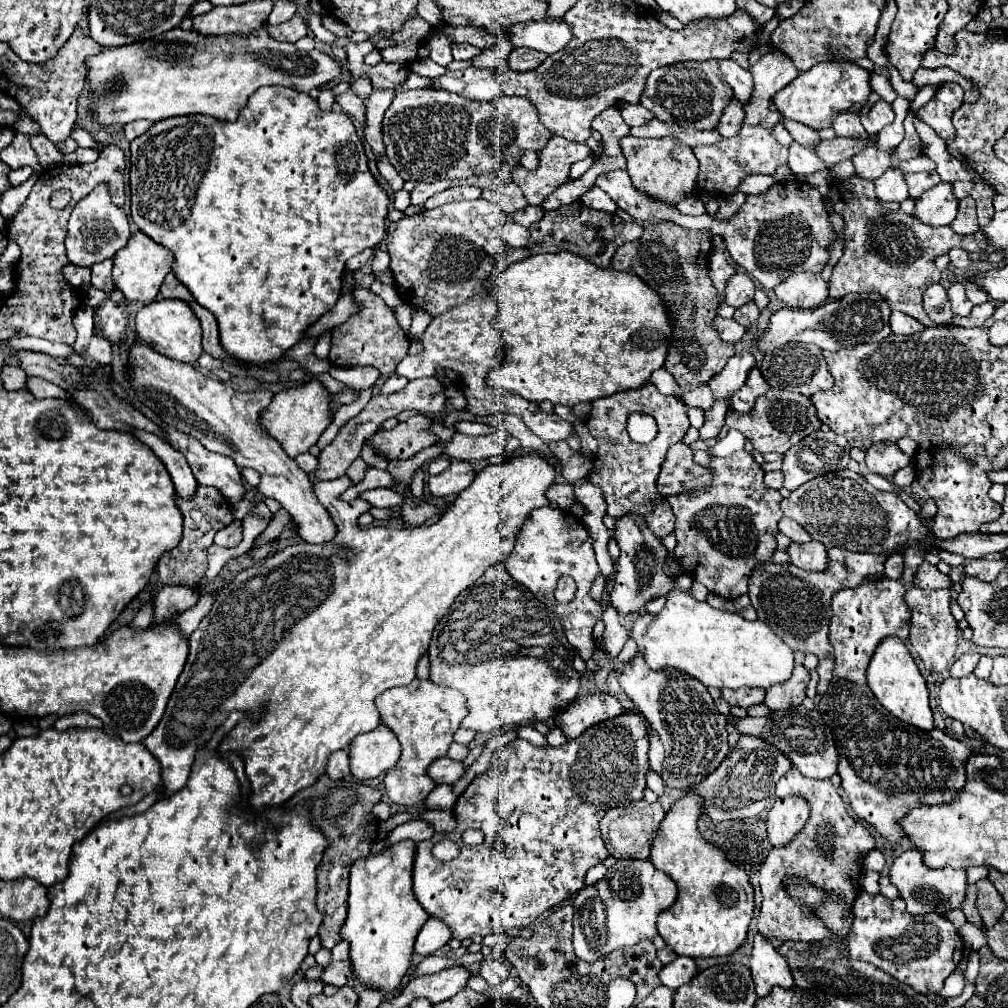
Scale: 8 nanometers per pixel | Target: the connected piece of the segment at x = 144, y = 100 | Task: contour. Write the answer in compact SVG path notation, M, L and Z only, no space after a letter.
M266 25L258 29L258 33L250 33L250 37L202 37L202 33L194 33L192 29L174 27L154 39L136 41L122 47L104 49L98 55L86 59L86 71L90 81L90 97L92 107L90 113L100 125L126 125L136 119L160 121L176 115L212 115L222 121L234 121L240 109L246 105L248 97L264 87L264 85L284 85L296 91L312 91L316 87L326 85L340 77L340 63L322 51L302 53L296 51L294 45L282 45L266 33Z

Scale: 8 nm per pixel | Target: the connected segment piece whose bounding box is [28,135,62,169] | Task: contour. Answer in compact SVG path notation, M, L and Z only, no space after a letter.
M28 135L30 137L30 145L32 149L38 153L40 157L40 165L44 169L50 169L50 167L58 167L62 163L62 153L56 151L56 147L46 139L46 137L40 137L40 135Z

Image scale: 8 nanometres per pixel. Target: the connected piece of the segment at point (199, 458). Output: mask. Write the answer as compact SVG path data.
M162 425L162 429L166 429L168 443L186 457L200 485L210 485L220 489L224 499L230 503L242 499L244 495L242 475L234 465L234 461L230 461L230 457L210 453L200 441L196 441L194 437L186 437L186 433L178 433L170 429L170 425Z

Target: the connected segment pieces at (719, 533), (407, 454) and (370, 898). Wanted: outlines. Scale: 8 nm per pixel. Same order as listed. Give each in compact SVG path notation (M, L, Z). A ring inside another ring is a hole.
M744 449L730 457L694 451L694 457L696 463L706 463L712 469L712 489L666 497L678 523L678 547L668 553L666 561L682 565L682 571L704 583L708 591L736 599L748 591L750 571L770 561L776 551L778 521L784 515L780 509L782 495L762 483L764 471Z
M414 415L404 423L398 423L394 429L384 431L378 429L372 437L366 439L366 445L376 451L376 455L384 455L386 459L410 459L420 449L434 445L438 441L436 435L430 433L430 417Z
M412 841L388 845L380 855L370 853L366 859L358 859L350 871L348 915L340 935L350 943L354 979L368 989L382 991L384 995L402 985L412 965L418 929L422 929L430 917L412 891L414 849L416 845Z

